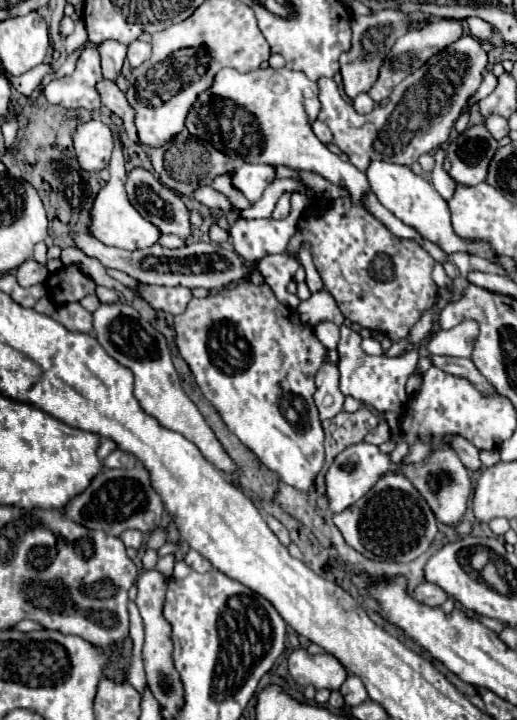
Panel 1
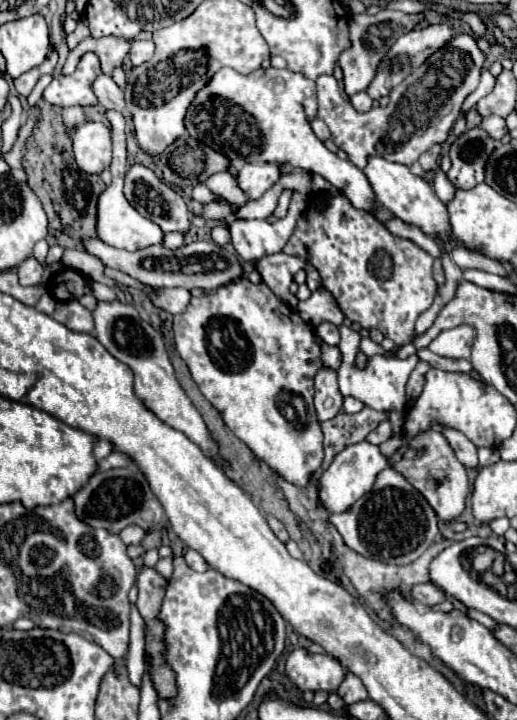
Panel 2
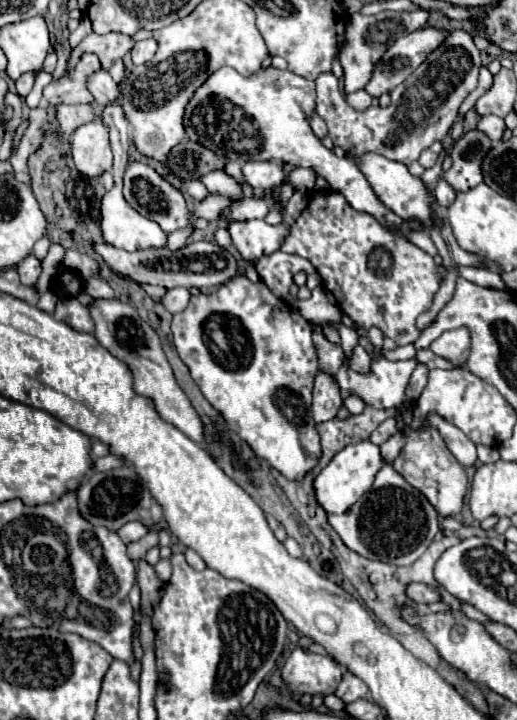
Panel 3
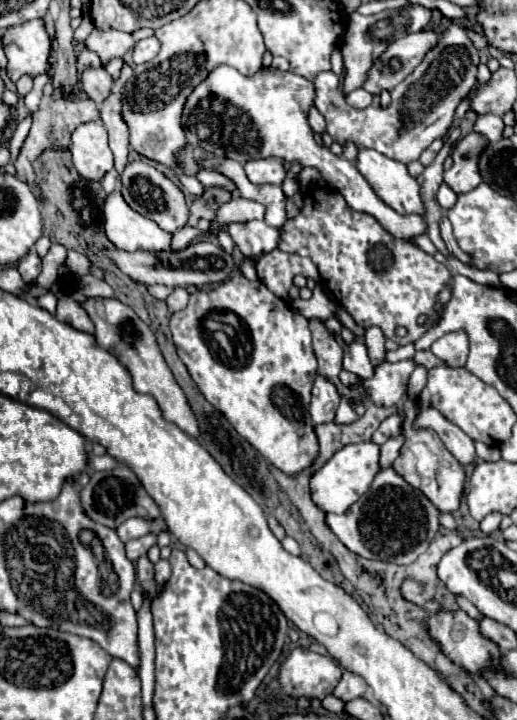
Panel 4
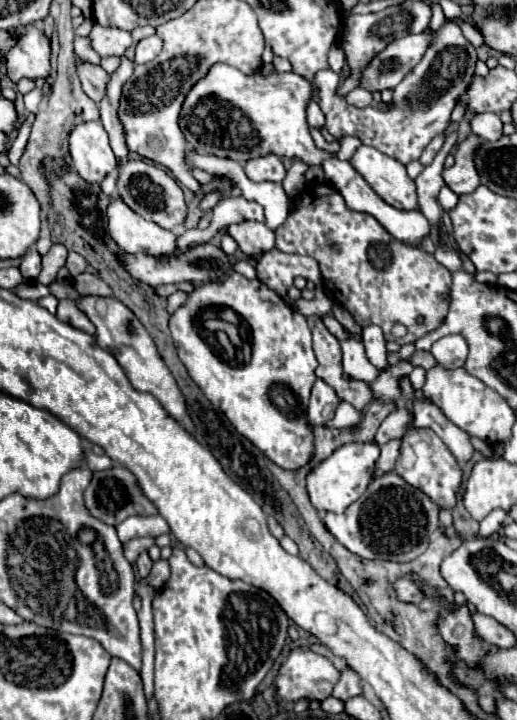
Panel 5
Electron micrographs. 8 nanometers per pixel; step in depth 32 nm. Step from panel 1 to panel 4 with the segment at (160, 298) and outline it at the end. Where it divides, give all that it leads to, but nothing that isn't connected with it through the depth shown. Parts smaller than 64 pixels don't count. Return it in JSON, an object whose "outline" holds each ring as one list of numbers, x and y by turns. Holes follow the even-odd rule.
{"outline":[[174,288,174,292,166,298,166,306,169,312,178,312,182,308,186,308,188,304,188,290,186,288]]}

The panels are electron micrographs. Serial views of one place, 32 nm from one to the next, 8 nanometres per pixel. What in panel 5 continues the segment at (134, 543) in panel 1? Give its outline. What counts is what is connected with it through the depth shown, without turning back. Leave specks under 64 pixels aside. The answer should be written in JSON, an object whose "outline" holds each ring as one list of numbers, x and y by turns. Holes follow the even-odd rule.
{"outline":[[156,514,156,516,132,516,128,520,124,520,122,524,116,526,118,530,118,538,122,542,128,542,132,538,142,538,142,536,160,536,164,532,168,532,168,524,166,520]]}

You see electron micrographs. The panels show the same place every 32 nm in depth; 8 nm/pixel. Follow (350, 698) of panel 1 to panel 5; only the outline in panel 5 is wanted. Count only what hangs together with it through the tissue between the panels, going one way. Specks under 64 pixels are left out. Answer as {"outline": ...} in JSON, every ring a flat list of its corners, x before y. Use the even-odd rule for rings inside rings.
{"outline":[[344,668,344,670,342,670,342,676,340,676,340,680,338,680,338,684,334,686,332,696,346,702,346,700,350,700,350,698,354,698,354,696,360,696,360,694,362,694,360,676,358,676,354,670]]}

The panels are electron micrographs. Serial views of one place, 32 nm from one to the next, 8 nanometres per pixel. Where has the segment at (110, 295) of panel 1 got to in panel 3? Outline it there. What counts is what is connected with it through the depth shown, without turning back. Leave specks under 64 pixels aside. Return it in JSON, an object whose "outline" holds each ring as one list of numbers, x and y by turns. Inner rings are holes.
{"outline":[[86,278,84,280,84,292,96,300,98,298,104,298,104,300,114,298,114,290,104,280,98,280,98,278]]}

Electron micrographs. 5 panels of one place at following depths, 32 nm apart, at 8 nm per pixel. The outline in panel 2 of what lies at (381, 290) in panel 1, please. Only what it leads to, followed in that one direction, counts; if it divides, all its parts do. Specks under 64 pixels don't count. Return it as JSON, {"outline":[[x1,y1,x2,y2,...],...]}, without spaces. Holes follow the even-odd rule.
{"outline":[[346,196,314,198,310,208,300,216,296,230,290,236,284,252,294,256,304,256,306,250,314,268,322,276,324,288,336,298,338,308,350,322,356,322,366,330,378,328,398,346,412,342,414,322,424,310,432,306,438,290,438,284,432,278,434,258,428,252,424,252,414,242,402,238,400,238,400,246,396,246,396,236,390,234,388,228,382,222,378,222,374,214,358,212,358,208,354,208,350,200,346,200]]}

